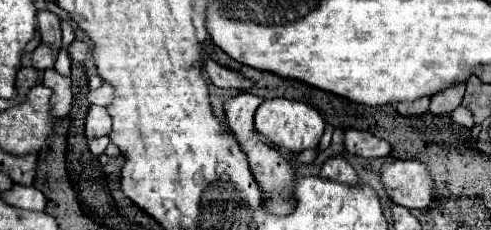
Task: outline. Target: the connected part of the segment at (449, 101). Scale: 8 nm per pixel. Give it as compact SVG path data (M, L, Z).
M464 85L450 87L450 89L442 91L440 95L432 95L430 113L432 115L448 115L448 113L452 113L460 105L462 97L464 97Z

